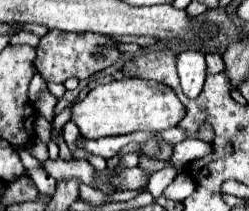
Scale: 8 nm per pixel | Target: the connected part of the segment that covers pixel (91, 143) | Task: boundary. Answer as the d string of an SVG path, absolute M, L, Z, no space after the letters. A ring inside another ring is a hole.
M137 131L137 133L129 133L129 135L117 135L117 137L101 137L101 139L81 137L81 149L85 153L99 155L103 159L111 159L111 157L119 155L119 149L123 149L125 145L141 143L141 141L147 141L149 137L153 137L153 135L145 133L145 131Z

